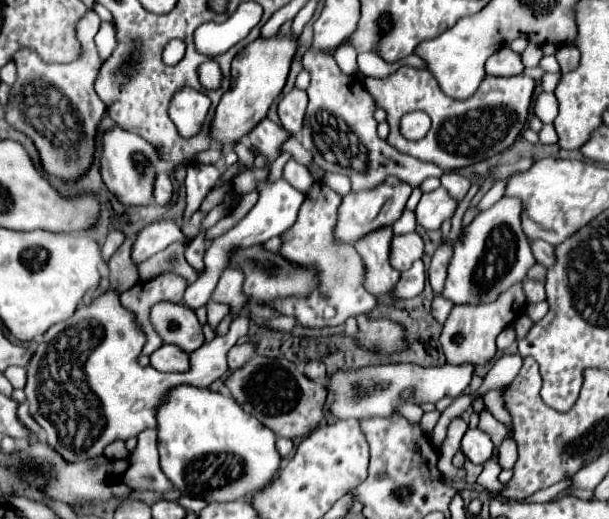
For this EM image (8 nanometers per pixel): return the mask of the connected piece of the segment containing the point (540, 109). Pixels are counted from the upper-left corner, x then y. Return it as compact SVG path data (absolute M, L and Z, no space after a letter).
M540 93L534 101L534 113L542 119L542 123L552 123L558 113L558 99L554 93Z

